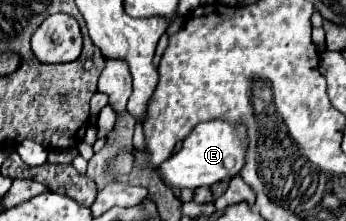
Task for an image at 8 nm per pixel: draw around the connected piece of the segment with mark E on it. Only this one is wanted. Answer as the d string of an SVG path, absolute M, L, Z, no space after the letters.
M222 120L200 122L192 128L188 138L184 138L182 148L174 152L166 162L156 168L156 174L174 188L198 188L198 186L212 186L218 180L232 178L244 164L246 152L246 130L240 130Z

